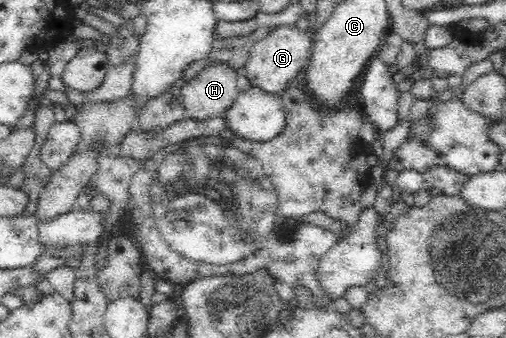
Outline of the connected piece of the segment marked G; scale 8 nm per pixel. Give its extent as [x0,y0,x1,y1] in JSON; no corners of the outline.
[242,25,313,94]

